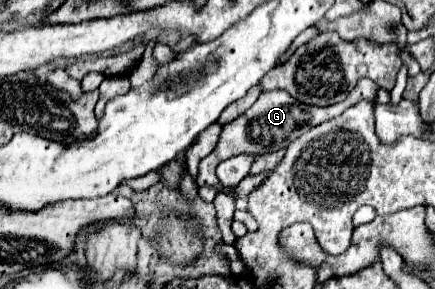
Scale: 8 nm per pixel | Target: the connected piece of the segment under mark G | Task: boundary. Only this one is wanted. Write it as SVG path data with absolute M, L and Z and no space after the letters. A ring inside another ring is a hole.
M362 78L356 88L348 94L346 100L334 104L334 106L326 106L326 108L316 108L316 106L308 106L308 104L300 104L298 100L294 100L290 94L286 94L284 90L272 90L272 92L262 92L260 98L254 102L252 108L248 108L242 116L238 116L234 122L226 124L224 130L222 130L222 136L220 136L220 142L218 146L214 148L212 154L208 154L206 158L200 160L200 166L198 166L198 186L218 186L222 188L222 184L218 182L214 170L216 166L230 158L230 156L236 156L236 154L268 154L268 152L276 152L276 150L282 150L286 148L290 142L294 142L294 138L298 138L300 134L304 134L306 130L322 124L324 120L330 120L330 118L336 118L340 116L344 110L348 110L350 106L354 106L356 102L360 100L368 100L368 102L374 102L376 100L376 94L378 94L378 88L372 80L368 78Z

